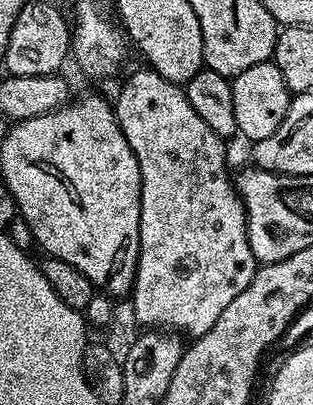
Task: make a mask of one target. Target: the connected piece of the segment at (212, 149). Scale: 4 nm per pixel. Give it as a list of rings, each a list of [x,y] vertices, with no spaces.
[[[137,71],[121,87],[115,98],[119,129],[139,161],[141,174],[141,216],[139,217],[139,257],[131,300],[133,315],[145,329],[164,329],[185,337],[207,333],[219,313],[251,285],[258,261],[249,248],[245,224],[245,206],[235,193],[235,183],[229,179],[229,163],[225,160],[226,140],[220,139],[191,109],[185,88],[167,81],[158,71]]]

